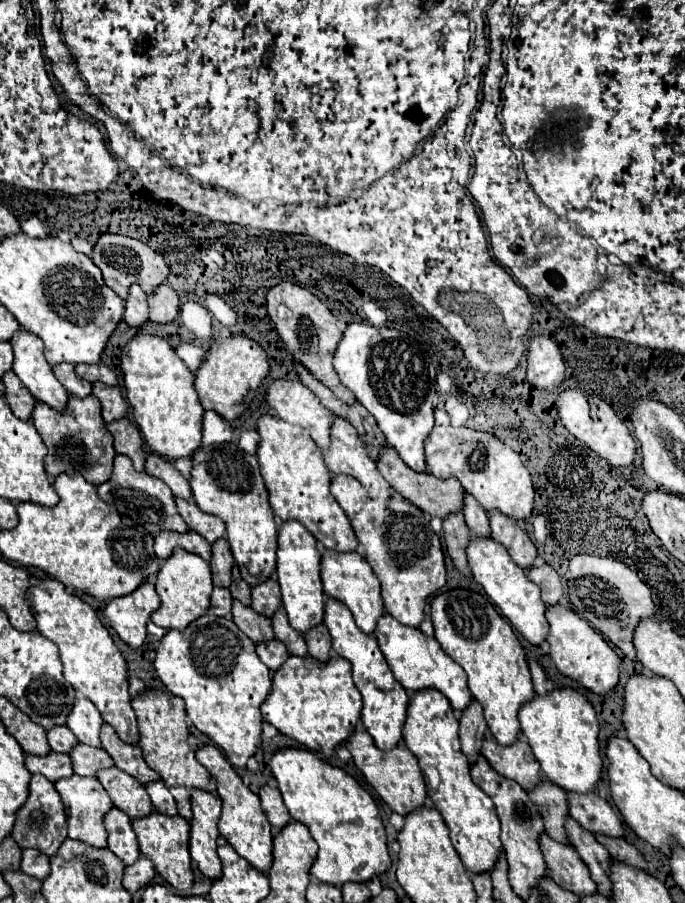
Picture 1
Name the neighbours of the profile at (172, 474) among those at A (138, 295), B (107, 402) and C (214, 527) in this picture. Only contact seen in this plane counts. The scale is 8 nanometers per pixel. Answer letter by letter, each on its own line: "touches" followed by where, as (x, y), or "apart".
A: apart
B: apart
C: touches (183, 498)

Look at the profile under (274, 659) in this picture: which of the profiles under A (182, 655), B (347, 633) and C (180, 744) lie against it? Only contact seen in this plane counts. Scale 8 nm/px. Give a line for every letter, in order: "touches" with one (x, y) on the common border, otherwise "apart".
A: touches (261, 660)
B: apart
C: apart

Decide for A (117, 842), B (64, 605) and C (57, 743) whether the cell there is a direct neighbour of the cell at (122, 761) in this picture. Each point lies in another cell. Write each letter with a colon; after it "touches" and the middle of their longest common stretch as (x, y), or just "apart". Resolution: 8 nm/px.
A: apart
B: touches (119, 735)
C: apart

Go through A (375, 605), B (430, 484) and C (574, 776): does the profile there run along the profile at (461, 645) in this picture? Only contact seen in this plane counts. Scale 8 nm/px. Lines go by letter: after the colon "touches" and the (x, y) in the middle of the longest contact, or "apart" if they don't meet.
A: apart
B: apart
C: touches (518, 714)

